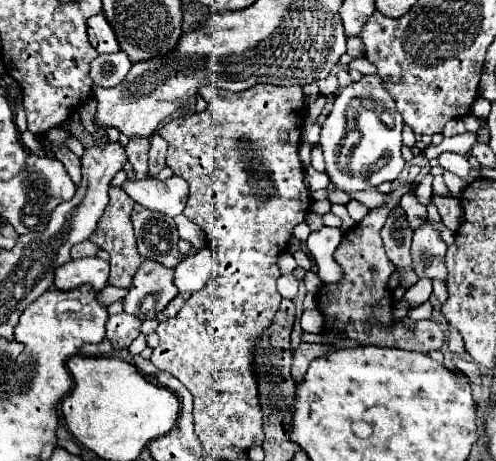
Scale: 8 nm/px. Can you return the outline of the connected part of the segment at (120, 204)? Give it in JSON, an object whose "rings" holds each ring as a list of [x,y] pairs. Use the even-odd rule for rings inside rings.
{"rings":[[[112,186],[110,188],[110,202],[108,202],[102,218],[98,220],[98,228],[96,228],[94,236],[90,238],[102,250],[110,252],[110,284],[118,286],[118,288],[130,288],[132,278],[134,278],[136,270],[142,264],[142,256],[138,254],[138,246],[136,246],[136,238],[134,238],[134,228],[132,228],[132,220],[130,220],[134,204],[136,202],[132,202],[130,196],[126,196],[122,186]]]}

